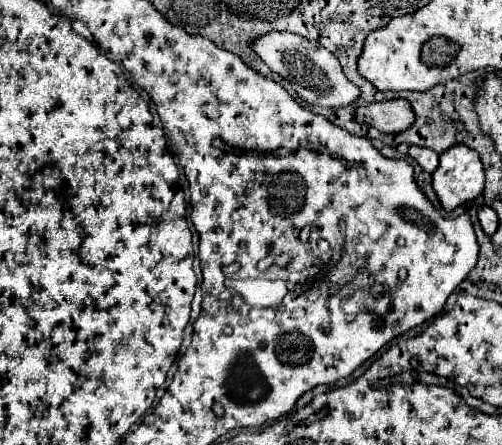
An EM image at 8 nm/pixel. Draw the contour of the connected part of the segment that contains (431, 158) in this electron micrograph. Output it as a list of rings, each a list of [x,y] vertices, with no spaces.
[[[411,146],[409,148],[409,156],[417,160],[417,164],[425,170],[425,172],[435,172],[437,164],[439,164],[439,154],[429,150],[429,148],[421,148],[421,146]]]

